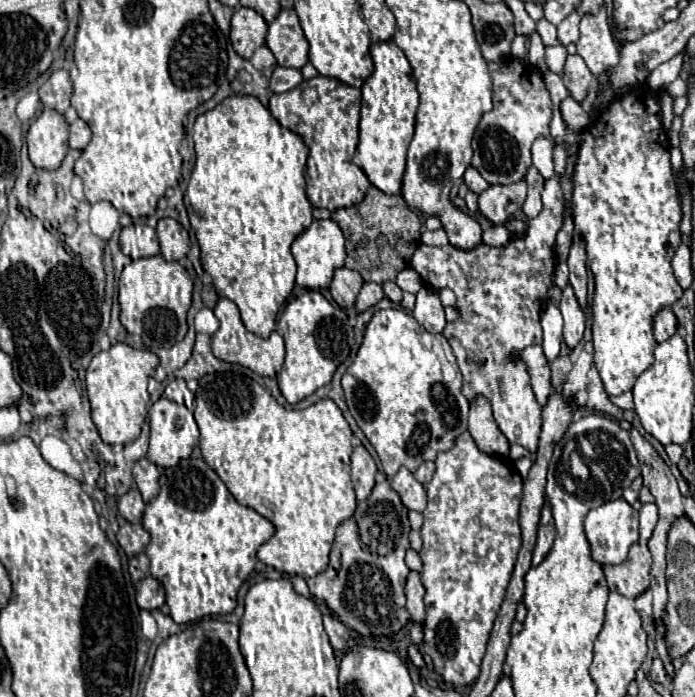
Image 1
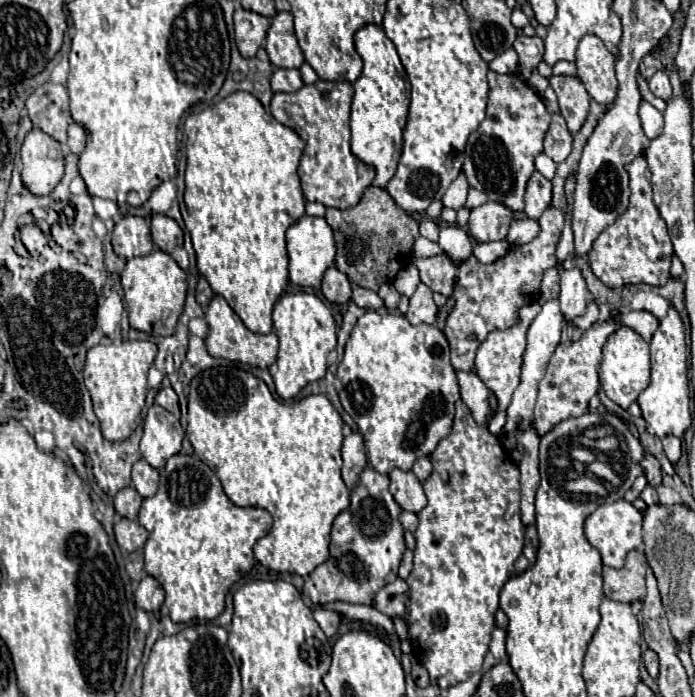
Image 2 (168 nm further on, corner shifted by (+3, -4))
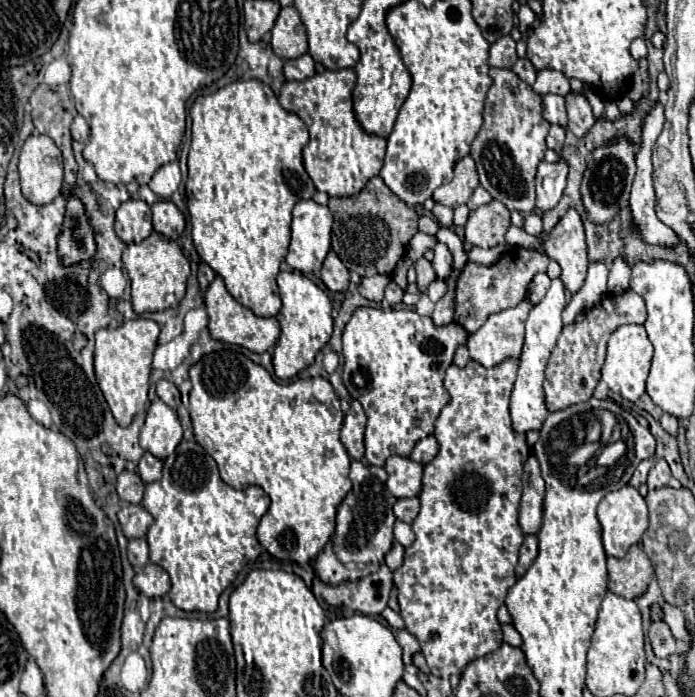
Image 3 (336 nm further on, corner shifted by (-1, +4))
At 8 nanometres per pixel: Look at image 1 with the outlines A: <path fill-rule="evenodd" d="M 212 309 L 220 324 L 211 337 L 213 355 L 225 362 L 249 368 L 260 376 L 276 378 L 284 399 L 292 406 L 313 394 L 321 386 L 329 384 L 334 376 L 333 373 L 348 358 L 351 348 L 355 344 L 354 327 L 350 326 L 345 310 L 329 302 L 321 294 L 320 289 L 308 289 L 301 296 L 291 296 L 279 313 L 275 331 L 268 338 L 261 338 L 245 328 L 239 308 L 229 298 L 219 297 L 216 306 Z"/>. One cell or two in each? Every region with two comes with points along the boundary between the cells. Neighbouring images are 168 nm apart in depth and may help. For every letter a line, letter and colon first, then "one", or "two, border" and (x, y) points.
A: two, border (275, 329), (282, 338), (285, 349), (282, 368), (276, 377)

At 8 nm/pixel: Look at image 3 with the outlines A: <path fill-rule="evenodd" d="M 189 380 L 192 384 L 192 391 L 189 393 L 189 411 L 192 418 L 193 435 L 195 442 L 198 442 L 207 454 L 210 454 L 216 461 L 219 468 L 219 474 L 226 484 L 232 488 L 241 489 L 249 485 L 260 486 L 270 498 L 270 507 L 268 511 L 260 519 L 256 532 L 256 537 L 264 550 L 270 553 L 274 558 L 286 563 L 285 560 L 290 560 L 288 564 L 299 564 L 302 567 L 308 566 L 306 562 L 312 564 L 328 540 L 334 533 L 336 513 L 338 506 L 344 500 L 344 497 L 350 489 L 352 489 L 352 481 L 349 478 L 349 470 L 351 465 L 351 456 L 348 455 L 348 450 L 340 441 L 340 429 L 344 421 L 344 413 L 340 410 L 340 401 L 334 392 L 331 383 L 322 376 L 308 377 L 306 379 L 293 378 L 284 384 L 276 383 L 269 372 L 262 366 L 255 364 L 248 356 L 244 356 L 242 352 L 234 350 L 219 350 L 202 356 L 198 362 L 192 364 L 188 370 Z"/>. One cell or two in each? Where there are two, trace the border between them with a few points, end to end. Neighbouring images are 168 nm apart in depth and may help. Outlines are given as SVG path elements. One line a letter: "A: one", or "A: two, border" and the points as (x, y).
A: one

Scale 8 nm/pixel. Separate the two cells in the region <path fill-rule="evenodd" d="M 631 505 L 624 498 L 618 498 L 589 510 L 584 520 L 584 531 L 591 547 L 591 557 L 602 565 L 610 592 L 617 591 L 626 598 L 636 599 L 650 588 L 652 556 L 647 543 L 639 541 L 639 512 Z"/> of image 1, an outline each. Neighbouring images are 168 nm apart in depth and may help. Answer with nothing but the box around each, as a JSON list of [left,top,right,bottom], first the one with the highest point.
[[584,498,639,567],[603,541,652,598]]

